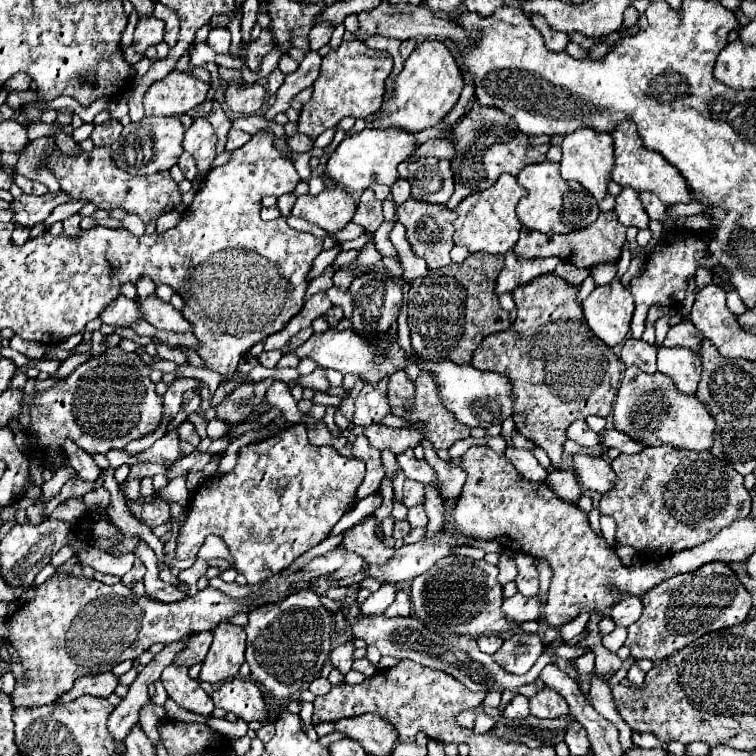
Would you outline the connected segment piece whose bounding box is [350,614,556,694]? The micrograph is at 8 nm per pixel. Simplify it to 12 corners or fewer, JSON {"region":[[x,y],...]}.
{"region":[[358,618],[354,638],[382,656],[442,670],[472,692],[504,692],[538,678],[542,654],[514,676],[474,636],[442,638],[418,618]]}

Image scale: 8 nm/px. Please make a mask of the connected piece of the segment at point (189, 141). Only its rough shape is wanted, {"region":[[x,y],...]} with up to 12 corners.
{"region":[[206,118],[186,130],[184,150],[200,176],[216,158],[216,132]]}

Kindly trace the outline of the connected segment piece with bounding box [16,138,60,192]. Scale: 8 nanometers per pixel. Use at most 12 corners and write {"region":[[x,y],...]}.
{"region":[[38,138],[20,152],[16,174],[60,190],[50,170],[40,166],[44,150],[54,150],[52,138]]}

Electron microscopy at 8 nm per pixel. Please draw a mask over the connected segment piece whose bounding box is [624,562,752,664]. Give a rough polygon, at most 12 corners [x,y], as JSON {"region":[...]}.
{"region":[[728,564],[642,596],[624,644],[658,664],[742,624],[752,596]]}

